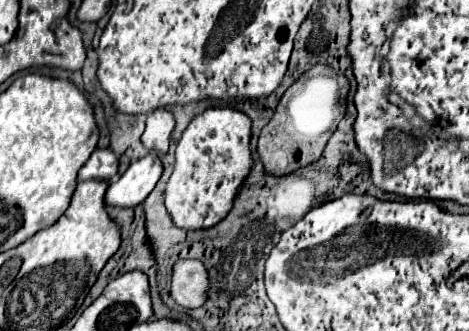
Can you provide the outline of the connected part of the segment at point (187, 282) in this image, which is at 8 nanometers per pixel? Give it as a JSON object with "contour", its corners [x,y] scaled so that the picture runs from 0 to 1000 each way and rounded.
{"contour":[[[384,785],[371,804],[367,900],[392,931],[422,931],[443,894],[443,816],[426,785]]]}

